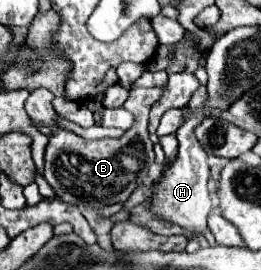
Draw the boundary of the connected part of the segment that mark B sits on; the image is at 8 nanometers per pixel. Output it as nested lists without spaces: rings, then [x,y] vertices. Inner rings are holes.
[[[134,87],[130,91],[128,101],[124,107],[136,117],[136,123],[120,137],[120,139],[102,139],[102,141],[88,141],[82,139],[70,131],[60,129],[54,123],[54,107],[52,107],[52,93],[46,89],[36,89],[26,99],[26,113],[32,121],[44,123],[54,129],[54,135],[50,137],[50,143],[46,147],[46,167],[44,177],[56,191],[56,195],[70,205],[76,205],[80,209],[104,209],[112,203],[124,203],[130,193],[144,183],[148,177],[148,169],[154,163],[154,151],[148,131],[149,113],[152,105],[160,99],[162,89],[158,87],[144,88]]]

